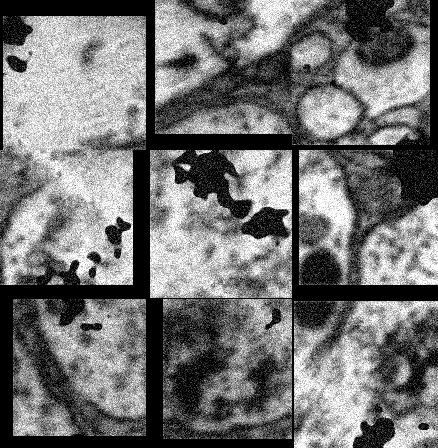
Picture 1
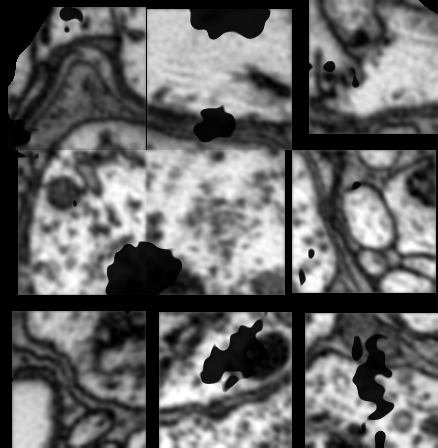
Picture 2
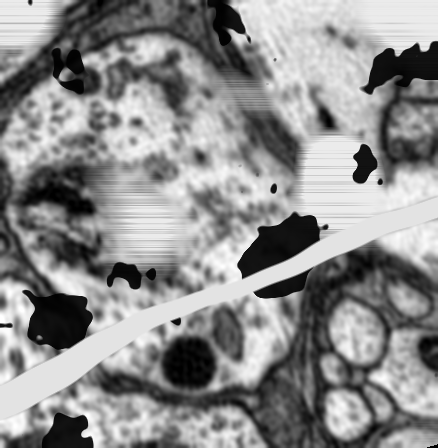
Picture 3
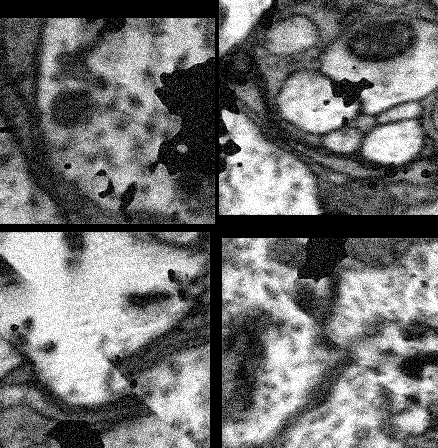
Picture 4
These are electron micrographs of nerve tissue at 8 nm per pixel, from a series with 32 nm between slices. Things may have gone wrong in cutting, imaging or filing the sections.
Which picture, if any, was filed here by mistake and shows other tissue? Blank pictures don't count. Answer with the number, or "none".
none

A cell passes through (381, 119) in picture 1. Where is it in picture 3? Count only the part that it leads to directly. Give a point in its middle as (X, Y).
(382, 407)

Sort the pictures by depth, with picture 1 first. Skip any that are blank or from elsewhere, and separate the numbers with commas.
1, 3, 2, 4

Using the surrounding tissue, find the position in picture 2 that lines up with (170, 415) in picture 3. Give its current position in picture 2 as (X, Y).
(274, 409)

